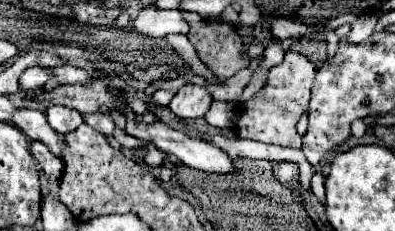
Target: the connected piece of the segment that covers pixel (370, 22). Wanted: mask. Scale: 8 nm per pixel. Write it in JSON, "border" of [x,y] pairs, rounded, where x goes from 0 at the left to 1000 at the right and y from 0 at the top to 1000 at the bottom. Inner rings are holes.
{"border":[[[911,69],[911,78],[891,104],[891,139],[881,147],[881,173],[886,173],[886,182],[916,182],[916,173],[927,173],[927,156],[947,147],[952,104],[957,104],[952,69]]]}

